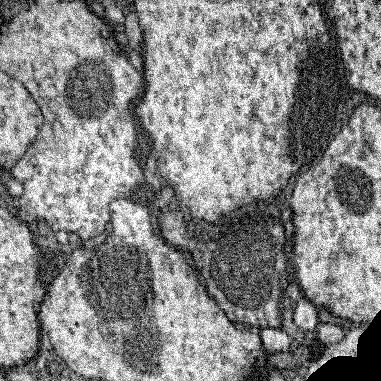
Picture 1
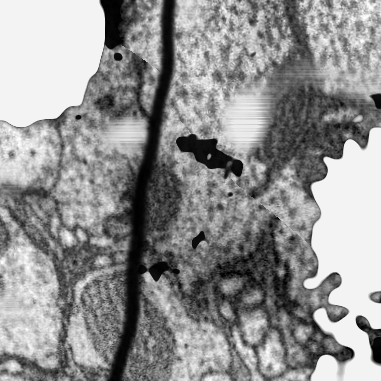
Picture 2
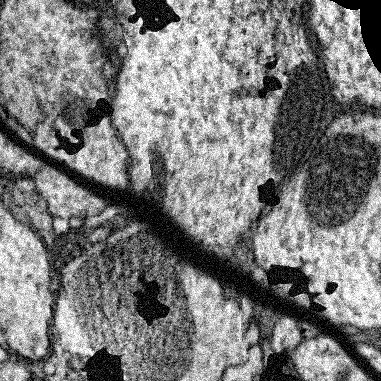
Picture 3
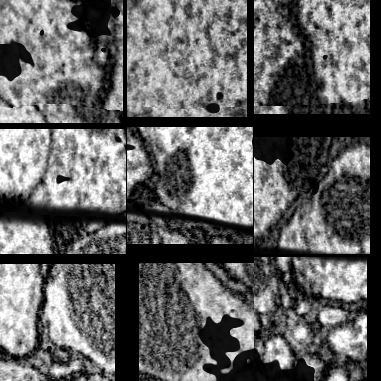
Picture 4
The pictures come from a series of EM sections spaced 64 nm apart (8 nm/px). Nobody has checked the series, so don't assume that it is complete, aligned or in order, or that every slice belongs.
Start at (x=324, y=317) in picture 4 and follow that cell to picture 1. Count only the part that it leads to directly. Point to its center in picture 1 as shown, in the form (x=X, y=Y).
(x=329, y=334)

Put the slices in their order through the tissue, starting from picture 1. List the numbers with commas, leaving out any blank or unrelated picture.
1, 4, 3, 2

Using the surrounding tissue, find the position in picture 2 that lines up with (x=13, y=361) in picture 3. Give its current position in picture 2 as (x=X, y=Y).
(x=27, y=377)

